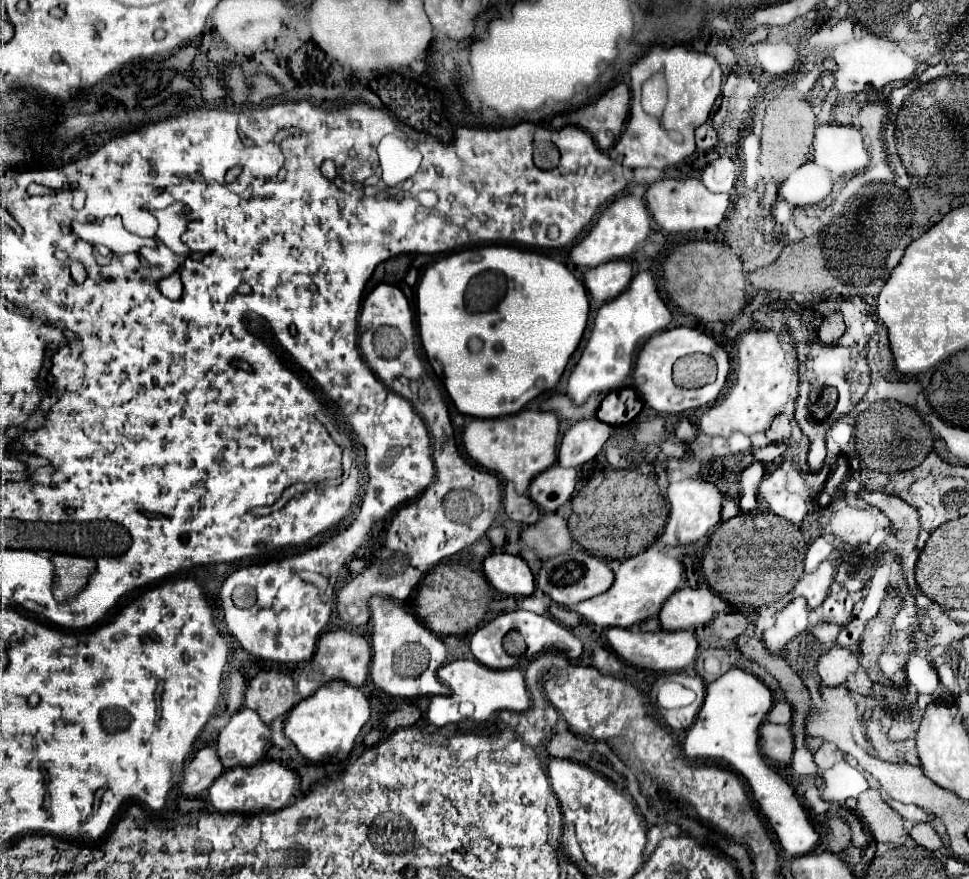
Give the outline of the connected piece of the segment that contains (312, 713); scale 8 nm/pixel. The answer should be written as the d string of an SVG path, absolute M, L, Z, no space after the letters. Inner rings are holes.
M331 681L331 683L323 685L321 689L317 689L311 697L299 701L293 707L293 711L289 713L289 717L285 721L285 735L297 745L297 749L303 757L307 757L309 761L323 761L339 751L345 751L345 753L351 751L355 745L355 737L359 735L361 727L369 721L369 715L371 715L371 703L361 689L357 689L345 681Z

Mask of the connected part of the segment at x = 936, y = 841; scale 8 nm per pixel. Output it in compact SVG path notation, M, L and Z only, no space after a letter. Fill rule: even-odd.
M927 823L913 825L913 829L911 829L909 833L911 833L911 839L913 839L917 845L921 845L921 847L933 851L933 853L939 851L939 849L943 849L941 837L939 837L937 831L935 831L931 825L927 825Z

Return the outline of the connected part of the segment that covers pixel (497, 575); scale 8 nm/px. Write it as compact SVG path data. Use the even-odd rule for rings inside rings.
M495 553L483 559L483 575L505 595L527 597L535 591L535 579L529 565L515 555Z

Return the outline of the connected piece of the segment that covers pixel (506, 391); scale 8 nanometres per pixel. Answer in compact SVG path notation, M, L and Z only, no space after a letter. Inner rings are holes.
M511 244L451 253L427 267L417 287L417 329L425 355L435 375L443 379L457 411L479 419L517 413L539 393L553 389L581 341L587 317L587 291L563 263ZM473 337L483 341L483 349L477 353L469 349Z

